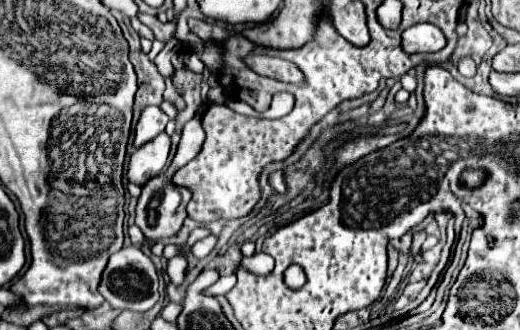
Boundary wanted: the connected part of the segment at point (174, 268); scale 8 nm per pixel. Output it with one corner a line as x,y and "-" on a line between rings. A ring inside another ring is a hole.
178,255
168,260
166,264
166,272
172,280
172,284
180,284
184,280
184,270
188,266
188,260
186,260
185,255

